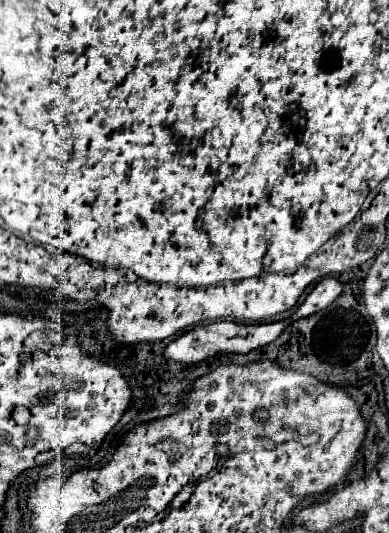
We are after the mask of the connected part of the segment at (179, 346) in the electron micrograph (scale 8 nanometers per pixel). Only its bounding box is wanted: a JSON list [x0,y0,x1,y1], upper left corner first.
[162,322,284,364]

